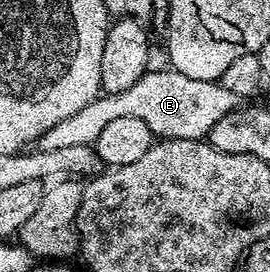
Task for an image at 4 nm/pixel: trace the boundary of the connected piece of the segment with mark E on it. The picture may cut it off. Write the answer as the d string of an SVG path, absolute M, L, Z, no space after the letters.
M170 67L152 68L143 77L129 87L129 91L121 93L103 93L95 98L77 115L69 115L41 135L38 148L45 151L58 151L60 147L94 146L101 131L110 122L126 116L142 119L149 126L154 136L159 139L193 139L198 141L210 134L213 123L221 120L221 115L229 115L229 111L239 108L241 99L233 91L225 91L219 81L205 82L200 79L189 79Z

